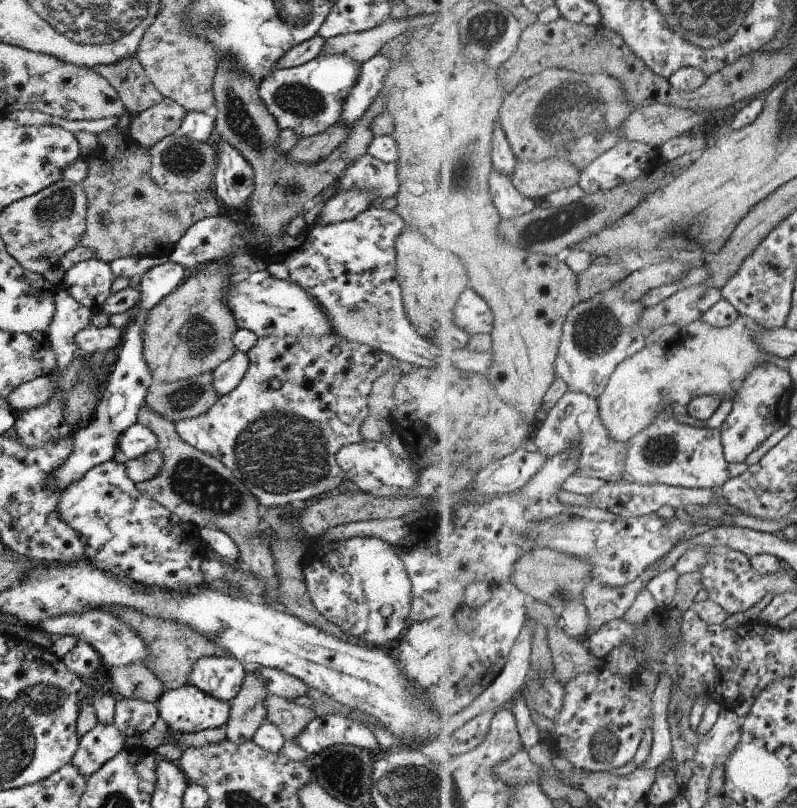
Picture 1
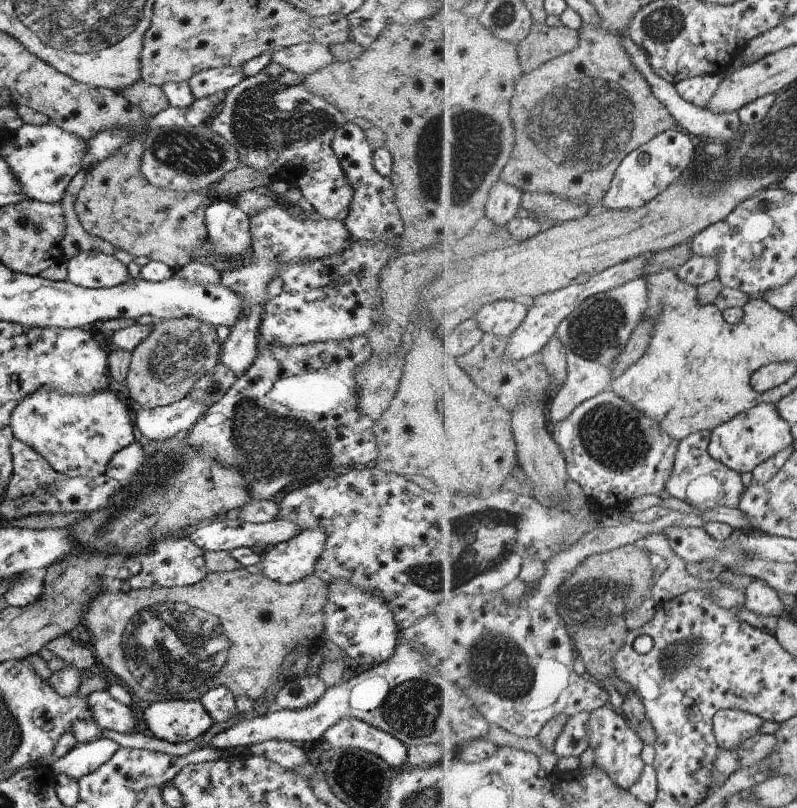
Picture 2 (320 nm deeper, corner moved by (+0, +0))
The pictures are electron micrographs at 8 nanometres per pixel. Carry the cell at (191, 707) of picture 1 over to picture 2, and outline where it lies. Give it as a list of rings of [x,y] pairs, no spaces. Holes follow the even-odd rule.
[[[161,700],[139,707],[143,722],[153,736],[170,743],[194,739],[213,724],[198,700]]]

